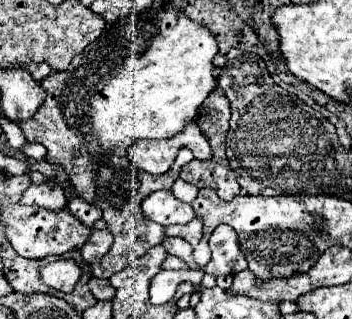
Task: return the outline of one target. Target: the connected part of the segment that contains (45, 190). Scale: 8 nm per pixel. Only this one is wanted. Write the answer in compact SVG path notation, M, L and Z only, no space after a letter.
M43 182L43 184L31 184L27 188L27 192L23 192L21 198L23 204L35 204L35 206L43 206L47 210L63 210L67 206L67 200L63 196L61 186L57 186L55 182Z

